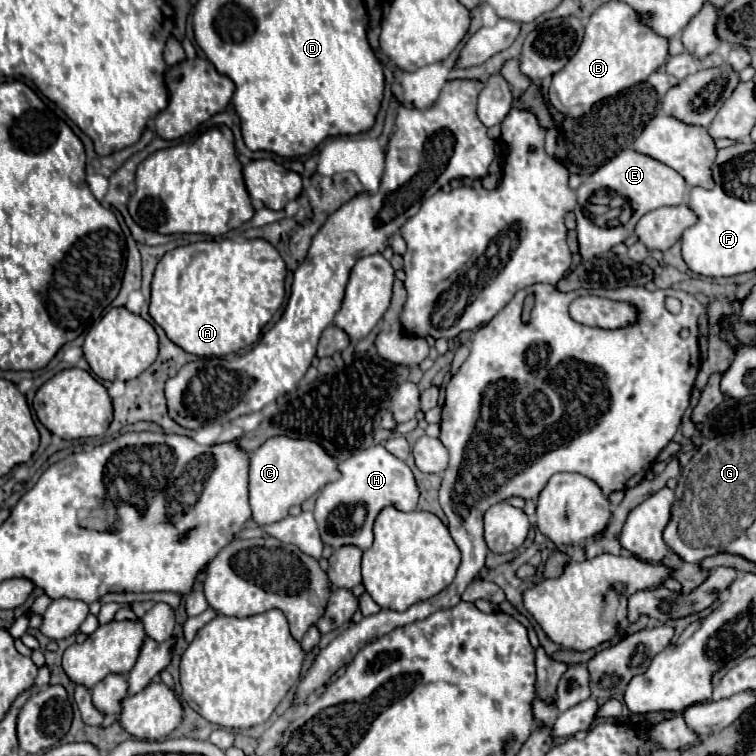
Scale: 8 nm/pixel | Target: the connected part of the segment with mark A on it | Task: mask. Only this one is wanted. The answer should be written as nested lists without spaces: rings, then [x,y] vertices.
[[[261,238],[245,242],[205,240],[197,244],[179,246],[167,252],[155,268],[149,314],[165,330],[167,338],[179,344],[183,350],[199,358],[227,356],[259,340],[261,330],[285,300],[285,276],[287,266],[281,254],[267,240]]]

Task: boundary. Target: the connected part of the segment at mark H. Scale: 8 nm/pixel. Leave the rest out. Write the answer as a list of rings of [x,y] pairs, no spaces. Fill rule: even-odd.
[[[383,444],[361,450],[361,454],[353,454],[353,458],[341,462],[337,470],[341,476],[321,488],[313,510],[323,546],[329,546],[331,550],[341,546],[357,546],[367,550],[373,544],[371,526],[381,508],[395,506],[401,512],[411,512],[417,506],[419,488],[413,472],[403,460],[387,452]]]

